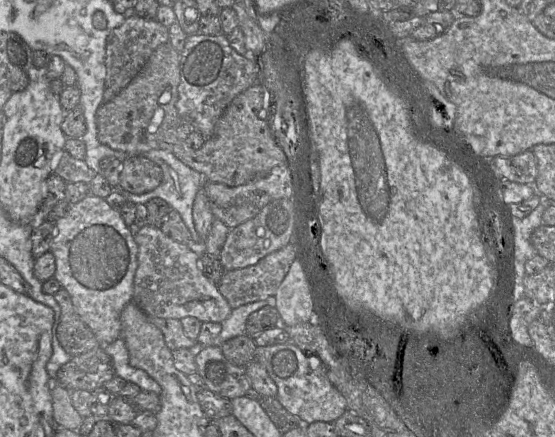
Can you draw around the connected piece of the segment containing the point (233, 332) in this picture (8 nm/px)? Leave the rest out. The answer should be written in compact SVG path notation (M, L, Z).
M274 296L234 308L230 316L221 323L222 329L214 340L214 346L221 347L225 341L246 334L246 321L248 316L267 305L276 307Z

